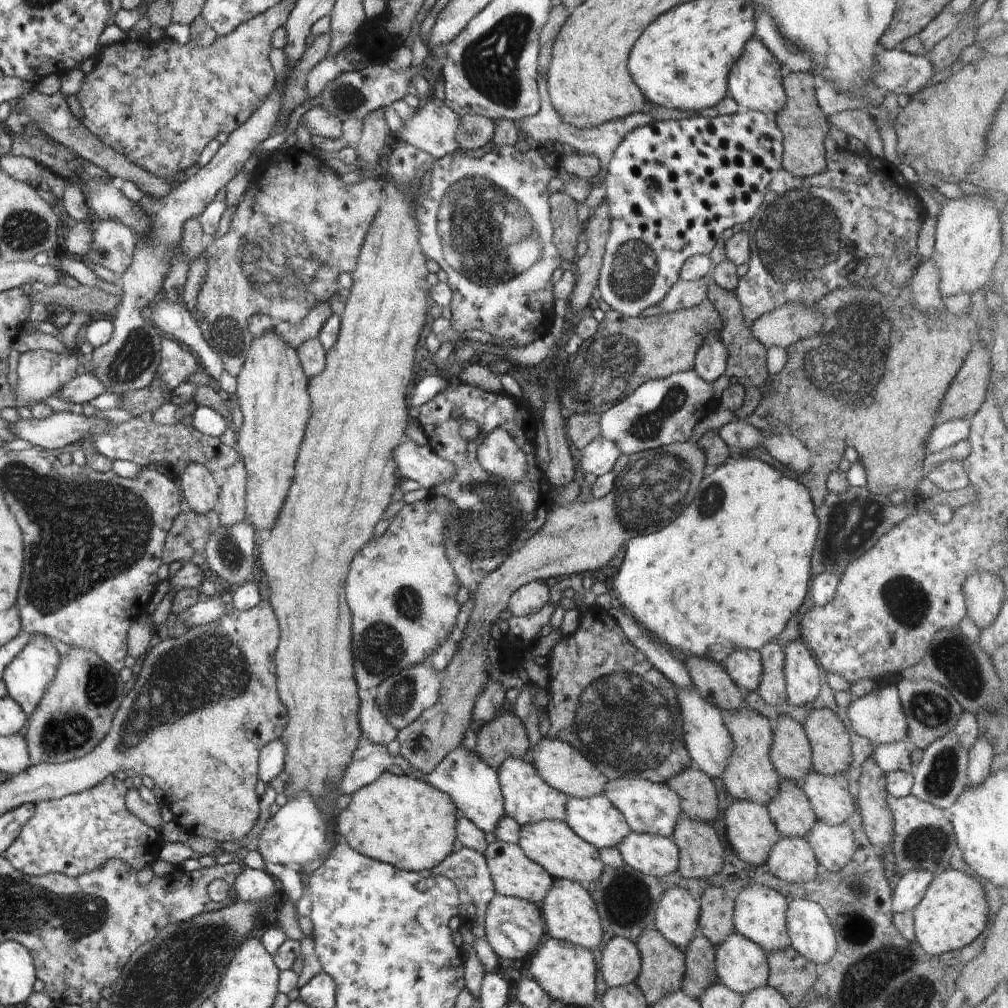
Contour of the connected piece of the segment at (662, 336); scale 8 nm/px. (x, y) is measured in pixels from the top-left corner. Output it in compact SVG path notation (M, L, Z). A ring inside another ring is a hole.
M709 302L688 310L651 317L632 318L612 309L605 314L594 338L583 340L579 352L574 356L556 358L556 398L562 402L563 406L560 407L565 414L602 414L628 398L644 382L693 370L695 353L702 342L723 326L722 316Z

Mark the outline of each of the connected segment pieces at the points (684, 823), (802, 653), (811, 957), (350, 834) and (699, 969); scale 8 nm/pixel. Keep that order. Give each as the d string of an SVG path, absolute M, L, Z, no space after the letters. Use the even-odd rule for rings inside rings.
M680 816L671 838L678 846L678 872L684 878L704 878L722 870L722 844L711 823Z
M794 640L786 646L784 678L789 706L814 704L822 688L822 676L815 657L802 640Z
M799 898L789 902L786 930L791 946L808 962L826 964L836 952L834 928L817 902Z
M384 771L372 784L351 795L348 807L336 817L336 830L337 838L344 839L352 850L400 870L416 872L433 869L452 852L456 804L421 776L398 776Z
M699 933L690 940L683 953L686 962L682 990L690 996L700 1000L706 988L710 988L716 981L715 946L704 935Z

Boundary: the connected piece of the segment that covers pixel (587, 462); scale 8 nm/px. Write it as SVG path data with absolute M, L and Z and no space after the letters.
M604 438L594 439L586 448L581 449L580 463L578 464L579 477L585 474L600 476L612 471L618 458L622 455L620 448Z

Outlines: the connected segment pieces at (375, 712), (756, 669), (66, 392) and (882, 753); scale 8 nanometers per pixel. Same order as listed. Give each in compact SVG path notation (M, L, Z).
M374 699L360 703L359 723L362 735L372 744L388 747L388 744L397 738L399 730L388 722L387 716L380 712Z
M736 648L722 667L728 672L730 678L740 688L756 692L762 680L762 658L759 651L747 648Z
M82 371L80 376L74 376L70 382L64 384L56 396L68 403L83 405L105 391L106 386L102 386L98 378L94 378L91 372Z
M907 741L880 743L874 747L872 757L885 773L898 770L910 773L914 771L910 761L910 745Z

